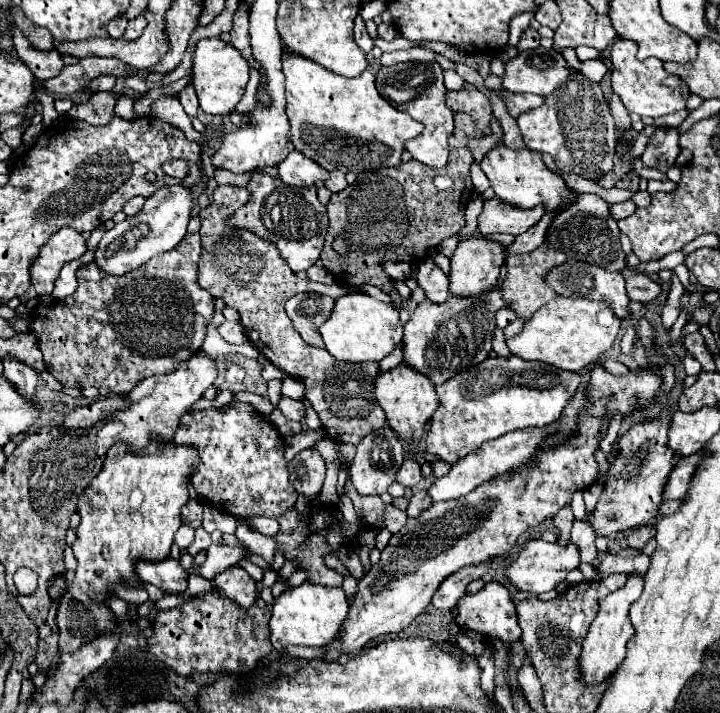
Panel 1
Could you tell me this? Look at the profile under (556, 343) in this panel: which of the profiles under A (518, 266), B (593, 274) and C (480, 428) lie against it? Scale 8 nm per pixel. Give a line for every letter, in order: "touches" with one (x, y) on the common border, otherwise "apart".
A: touches (539, 308)
B: touches (594, 300)
C: touches (544, 362)

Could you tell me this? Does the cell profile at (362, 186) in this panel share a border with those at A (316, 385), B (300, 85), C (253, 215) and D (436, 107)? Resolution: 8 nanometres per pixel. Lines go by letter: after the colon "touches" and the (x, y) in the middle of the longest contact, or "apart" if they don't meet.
A: touches (342, 285)
B: touches (380, 168)
C: touches (325, 234)
D: touches (448, 149)

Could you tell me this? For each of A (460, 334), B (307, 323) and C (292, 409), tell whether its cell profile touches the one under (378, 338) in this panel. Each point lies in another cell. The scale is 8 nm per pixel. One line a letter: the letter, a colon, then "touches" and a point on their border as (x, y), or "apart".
A: touches (402, 334)
B: touches (323, 323)
C: apart

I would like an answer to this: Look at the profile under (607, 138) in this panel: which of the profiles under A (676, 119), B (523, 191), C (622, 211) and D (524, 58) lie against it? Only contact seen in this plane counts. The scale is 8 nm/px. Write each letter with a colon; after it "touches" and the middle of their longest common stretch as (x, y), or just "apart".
A: apart
B: touches (533, 150)
C: apart
D: touches (554, 90)

